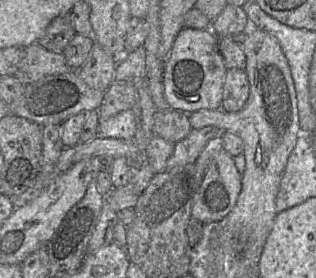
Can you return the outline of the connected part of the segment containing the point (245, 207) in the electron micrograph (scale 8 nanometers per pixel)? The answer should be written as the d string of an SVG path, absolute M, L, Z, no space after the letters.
M253 26L244 33L244 71L249 83L249 96L245 104L236 112L226 112L221 108L199 109L188 114L188 121L192 129L212 126L219 132L231 131L242 139L245 170L241 178L241 191L232 210L218 224L225 229L236 230L244 245L245 257L257 261L273 225L275 197L300 127L291 71L277 39Z

